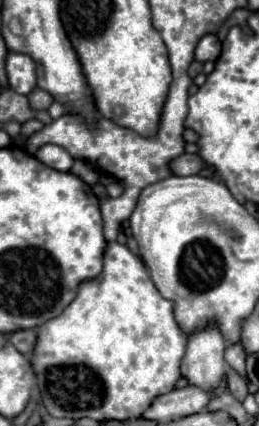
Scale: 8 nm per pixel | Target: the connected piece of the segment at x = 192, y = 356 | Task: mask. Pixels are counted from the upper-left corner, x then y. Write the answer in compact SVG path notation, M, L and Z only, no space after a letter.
M217 323L193 331L189 335L187 353L181 361L181 373L189 379L189 385L213 389L227 371L223 351L225 339L221 337Z

